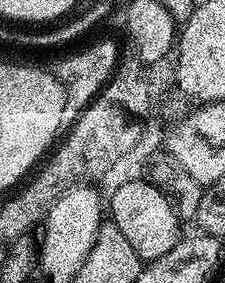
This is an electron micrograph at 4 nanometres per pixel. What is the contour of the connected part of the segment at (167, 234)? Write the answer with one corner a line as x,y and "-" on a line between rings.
148,180
125,182
122,186
115,187
113,195
107,198
107,214
145,264
167,255
183,234
183,222
177,217
175,208
165,194
152,186

